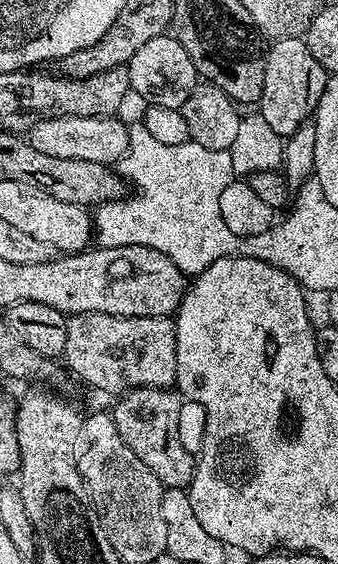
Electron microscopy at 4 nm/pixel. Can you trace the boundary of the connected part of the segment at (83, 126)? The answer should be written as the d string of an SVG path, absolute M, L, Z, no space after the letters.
M58 115L52 119L38 119L30 124L25 138L33 145L33 149L46 153L48 157L69 157L73 161L97 161L115 165L129 149L129 127L121 120L114 115Z

